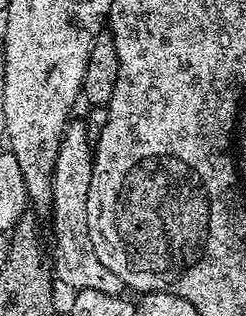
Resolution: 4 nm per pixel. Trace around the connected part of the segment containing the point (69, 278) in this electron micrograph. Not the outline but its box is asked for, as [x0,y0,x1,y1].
[49,118,125,295]

